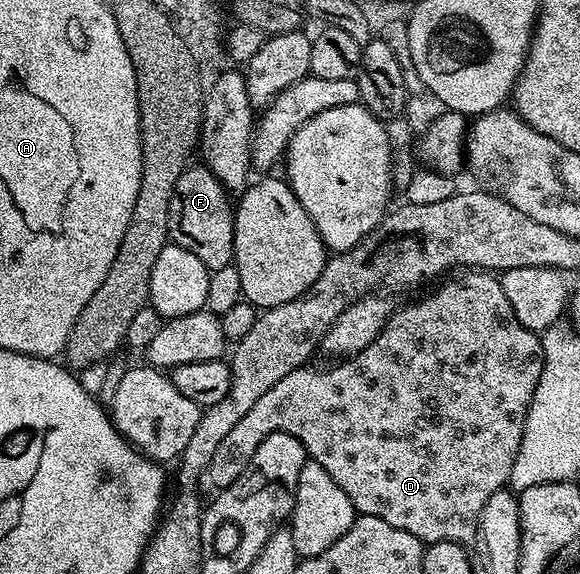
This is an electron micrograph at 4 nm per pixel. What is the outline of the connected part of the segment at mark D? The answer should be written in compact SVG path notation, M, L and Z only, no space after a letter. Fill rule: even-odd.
M481 269L461 273L458 279L443 284L438 291L423 296L418 303L409 303L402 311L401 308L394 310L385 327L371 341L371 345L367 345L367 349L363 349L358 355L334 362L337 364L330 371L313 367L314 365L300 367L287 373L283 381L267 389L267 393L263 393L263 397L255 401L255 406L231 428L231 433L227 433L227 437L223 437L223 442L215 449L209 462L208 482L210 479L217 489L234 483L243 469L247 469L251 457L255 457L255 449L259 449L259 445L263 445L263 441L271 437L271 433L282 431L299 440L305 447L306 456L312 462L323 465L327 473L331 473L335 485L339 485L339 489L347 493L357 515L379 517L387 521L387 525L395 525L395 529L407 529L407 533L419 537L425 545L439 541L472 544L472 539L476 540L479 535L483 505L491 501L491 493L502 490L508 484L511 465L515 465L515 457L519 453L527 409L531 405L535 385L539 385L539 373L543 373L544 360L541 335L519 325L519 317L515 317L515 309L511 309L511 301L507 301L507 293L503 293L500 278Z

